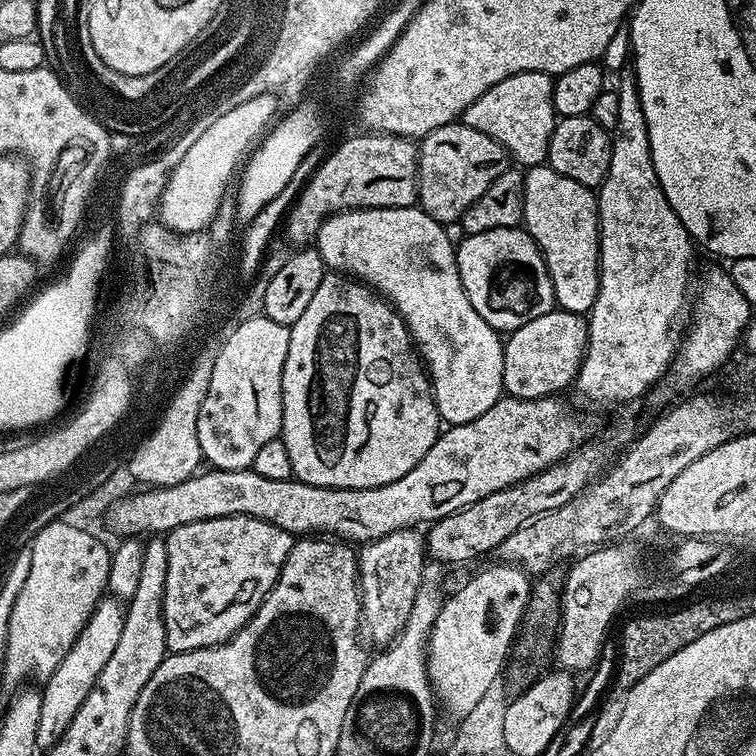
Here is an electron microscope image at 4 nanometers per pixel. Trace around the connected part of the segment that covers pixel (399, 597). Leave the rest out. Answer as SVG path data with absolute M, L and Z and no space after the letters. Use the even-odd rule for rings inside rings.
M403 528L386 534L384 538L371 540L363 545L358 552L358 567L360 569L360 614L363 627L372 635L376 646L387 646L396 639L396 635L406 626L406 618L410 618L410 609L414 607L414 598L420 593L420 583L426 563L426 540L419 536L416 528Z

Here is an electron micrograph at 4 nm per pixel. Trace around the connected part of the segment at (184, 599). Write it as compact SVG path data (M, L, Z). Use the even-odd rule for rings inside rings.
M253 516L206 518L202 522L183 524L167 533L166 594L164 620L180 622L180 604L196 604L196 590L220 590L220 644L227 644L262 606L269 590L280 578L280 571L294 543L292 533Z

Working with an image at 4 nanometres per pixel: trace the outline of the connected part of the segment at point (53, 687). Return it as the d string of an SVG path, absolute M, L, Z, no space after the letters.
M101 598L97 608L81 628L74 646L70 647L62 664L54 670L54 674L43 681L44 688L40 692L42 698L42 715L38 717L38 749L53 748L66 734L70 722L74 722L74 714L78 714L78 706L86 702L86 694L98 682L98 674L106 666L106 662L114 655L118 646L118 637L122 635L125 605L116 598Z

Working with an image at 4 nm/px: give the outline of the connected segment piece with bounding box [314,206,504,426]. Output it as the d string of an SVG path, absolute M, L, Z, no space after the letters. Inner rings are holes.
M419 206L409 208L350 209L348 211L333 212L317 230L314 239L314 247L316 251L319 252L320 257L324 259L325 269L363 282L367 287L379 293L383 299L387 300L388 303L400 313L400 317L404 319L404 325L408 327L408 335L412 337L413 345L418 349L419 355L426 365L432 386L432 393L436 402L436 409L439 411L440 419L443 423L454 426L464 425L466 422L473 421L474 418L481 417L486 410L490 410L490 407L501 399L504 392L504 379L502 378L504 340L502 339L501 333L497 332L495 328L491 328L491 326L482 318L482 314L478 314L478 310L474 310L474 306L470 306L470 298L466 298L466 290L462 286L462 278L458 274L454 240L451 240L451 238L448 237L448 232L449 229L445 227L445 225L439 224L434 218L430 218L430 214L426 214L424 209Z

